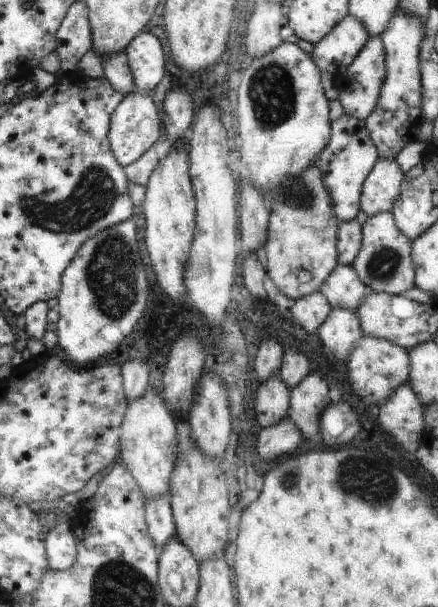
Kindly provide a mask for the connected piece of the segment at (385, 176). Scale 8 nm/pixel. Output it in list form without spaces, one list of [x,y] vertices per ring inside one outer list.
[[[378,160],[366,176],[361,189],[361,210],[374,217],[392,211],[400,195],[404,172],[394,160]]]

